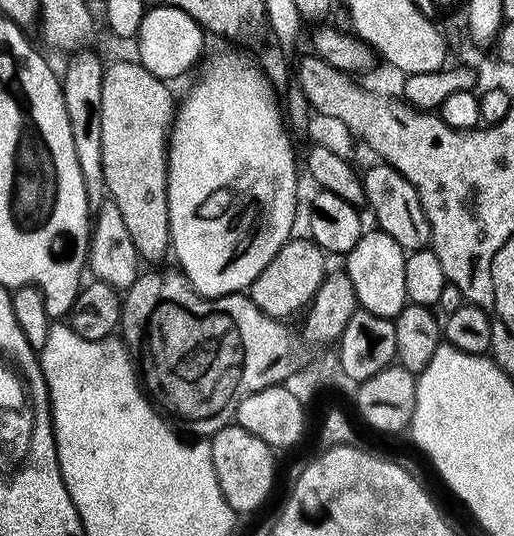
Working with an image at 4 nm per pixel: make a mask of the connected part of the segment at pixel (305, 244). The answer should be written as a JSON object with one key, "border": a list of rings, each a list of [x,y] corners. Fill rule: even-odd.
{"border":[[[291,237],[290,241],[268,260],[268,268],[256,276],[256,280],[248,288],[248,297],[260,312],[264,312],[270,318],[279,320],[289,319],[289,314],[307,307],[314,301],[316,292],[322,287],[322,282],[328,273],[327,255],[309,237]]]}

